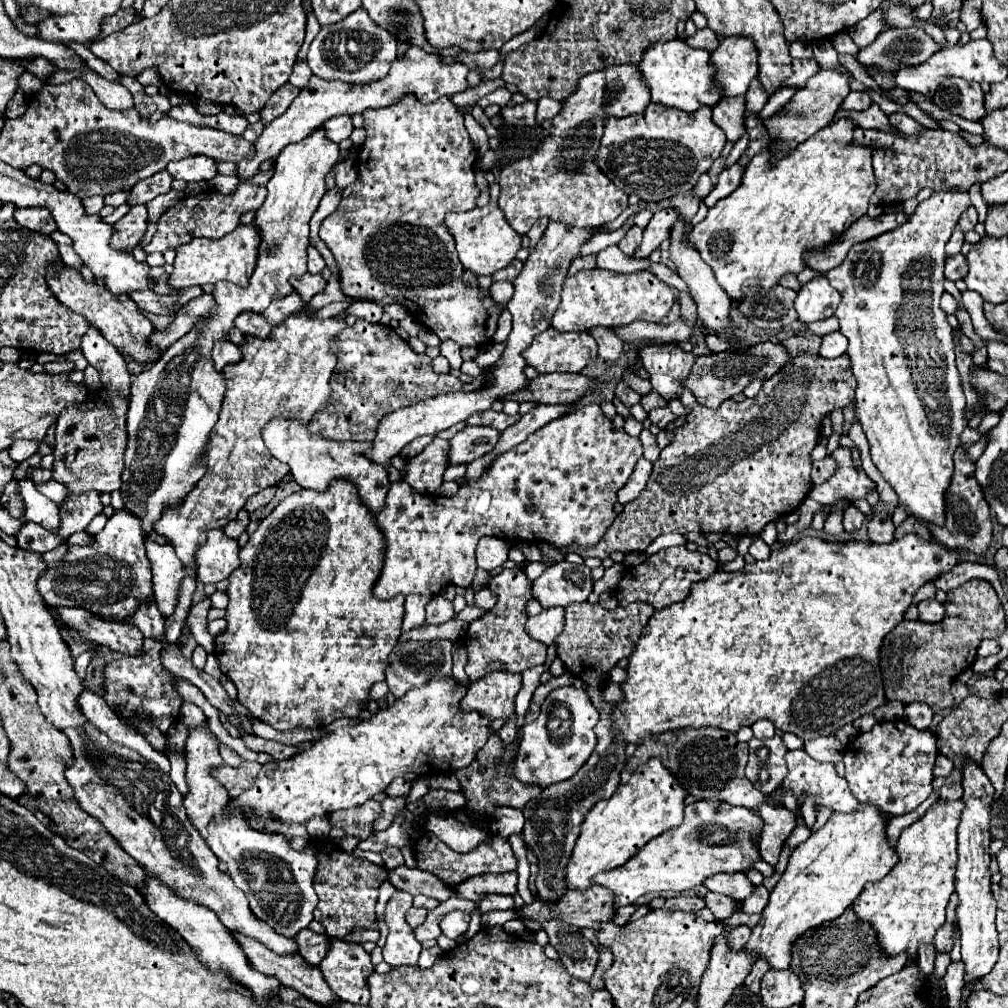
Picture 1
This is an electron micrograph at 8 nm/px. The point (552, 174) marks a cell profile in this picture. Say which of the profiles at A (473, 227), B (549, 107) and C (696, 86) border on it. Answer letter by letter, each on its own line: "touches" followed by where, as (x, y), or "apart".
A: touches (508, 221)
B: touches (555, 115)
C: touches (645, 82)

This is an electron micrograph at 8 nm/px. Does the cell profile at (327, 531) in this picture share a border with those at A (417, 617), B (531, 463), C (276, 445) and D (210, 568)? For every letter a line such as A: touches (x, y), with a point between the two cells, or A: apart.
A: touches (403, 615)
B: touches (382, 564)
C: touches (345, 481)
D: touches (239, 563)

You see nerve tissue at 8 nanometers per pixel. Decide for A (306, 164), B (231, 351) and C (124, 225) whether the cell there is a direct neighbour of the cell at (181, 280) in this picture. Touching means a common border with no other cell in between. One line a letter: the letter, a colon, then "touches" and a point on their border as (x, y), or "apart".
A: touches (254, 264)
B: apart
C: apart

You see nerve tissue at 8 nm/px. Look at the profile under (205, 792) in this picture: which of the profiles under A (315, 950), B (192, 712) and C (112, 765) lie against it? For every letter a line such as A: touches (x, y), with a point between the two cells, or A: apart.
A: touches (300, 931)
B: touches (196, 726)
C: touches (252, 911)

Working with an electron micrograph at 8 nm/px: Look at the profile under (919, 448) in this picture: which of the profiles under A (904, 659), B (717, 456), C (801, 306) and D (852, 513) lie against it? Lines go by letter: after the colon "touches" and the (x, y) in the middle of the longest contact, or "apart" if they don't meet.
A: apart
B: touches (853, 375)
C: touches (836, 291)
D: apart

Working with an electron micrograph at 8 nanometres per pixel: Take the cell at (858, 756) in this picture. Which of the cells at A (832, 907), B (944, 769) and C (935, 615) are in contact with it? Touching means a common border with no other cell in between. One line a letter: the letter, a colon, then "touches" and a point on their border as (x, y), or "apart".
A: touches (878, 807)
B: touches (933, 765)
C: apart

